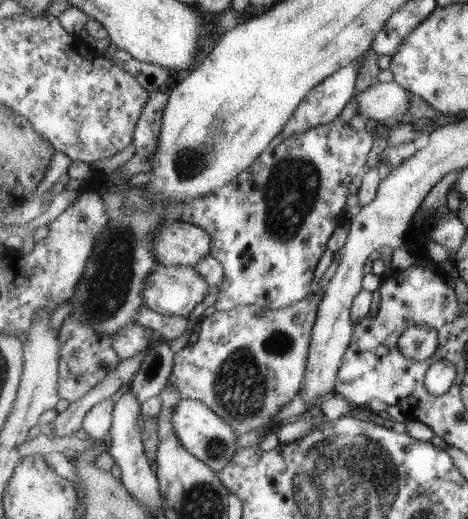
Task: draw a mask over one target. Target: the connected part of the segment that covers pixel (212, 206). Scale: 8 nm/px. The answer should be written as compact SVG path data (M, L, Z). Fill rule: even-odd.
M337 117L327 125L284 138L276 148L267 148L233 183L211 195L188 204L170 205L160 211L169 221L187 221L211 234L214 250L210 256L224 265L226 273L221 285L217 286L219 296L214 304L217 310L229 311L242 305L278 310L298 304L314 294L311 284L315 280L315 268L325 254L329 238L341 224L348 222L343 212L349 184L361 170L365 170L373 142L375 132L355 130L343 118Z

